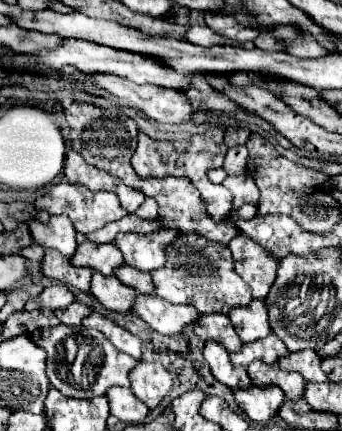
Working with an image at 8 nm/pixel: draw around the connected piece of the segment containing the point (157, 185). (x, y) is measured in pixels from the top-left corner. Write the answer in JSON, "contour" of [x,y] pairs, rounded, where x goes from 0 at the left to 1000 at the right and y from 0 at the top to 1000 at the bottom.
{"contour":[[[348,369],[319,374],[319,397],[336,401],[365,429],[377,429],[377,434],[389,434],[389,439],[406,439],[412,448],[424,448],[430,457],[447,457],[447,462],[465,471],[465,508],[477,513],[482,531],[512,531],[512,536],[529,536],[529,541],[570,536],[570,541],[582,541],[582,545],[594,545],[594,550],[605,550],[605,555],[623,555],[623,559],[640,559],[640,564],[658,564],[658,568],[699,541],[693,527],[687,527],[670,508],[629,513],[629,508],[605,494],[605,485],[599,485],[599,476],[594,476],[594,466],[588,466],[588,452],[582,452],[582,443],[576,443],[576,434],[564,434],[564,425],[558,425],[553,415],[541,415],[541,411],[500,411],[500,406],[459,411],[459,415],[453,415],[453,411],[418,415],[418,411],[406,411],[406,406],[389,397],[383,378],[371,383],[371,392],[360,392],[365,401],[354,401],[354,374],[348,374]]]}

